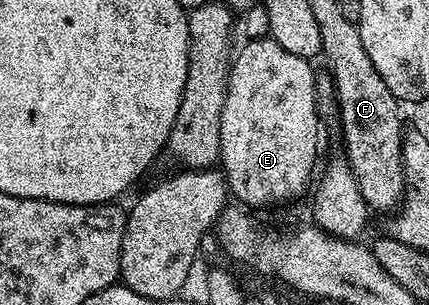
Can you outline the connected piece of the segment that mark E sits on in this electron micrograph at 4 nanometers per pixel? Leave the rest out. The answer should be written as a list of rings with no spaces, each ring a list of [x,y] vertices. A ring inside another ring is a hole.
[[[271,37],[262,39],[248,39],[245,47],[235,52],[232,60],[232,71],[228,75],[228,92],[222,109],[222,129],[220,130],[220,157],[219,166],[222,168],[224,182],[228,184],[228,190],[236,195],[245,208],[268,207],[271,203],[284,203],[287,199],[296,199],[304,190],[309,190],[308,182],[313,182],[316,167],[316,146],[320,143],[320,122],[322,116],[316,106],[316,77],[317,72],[312,71],[313,64],[302,57],[294,57],[294,53],[286,53],[282,45],[278,45]]]

